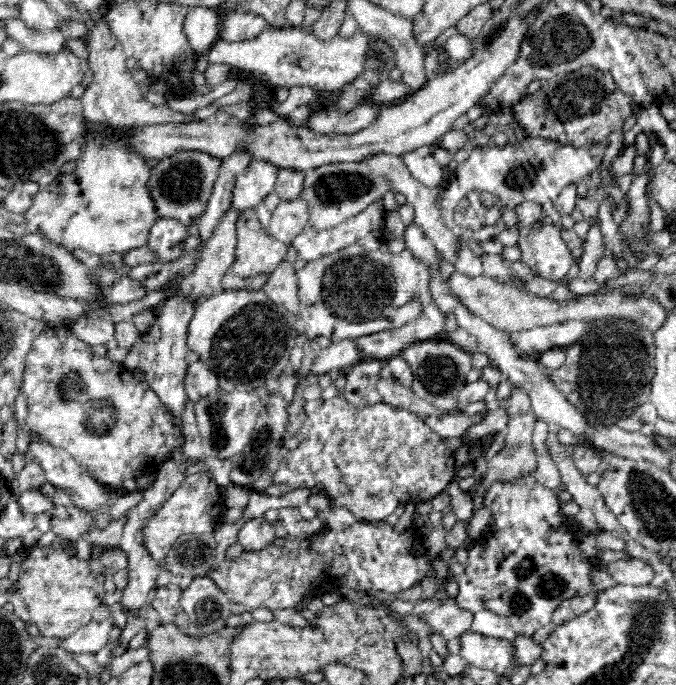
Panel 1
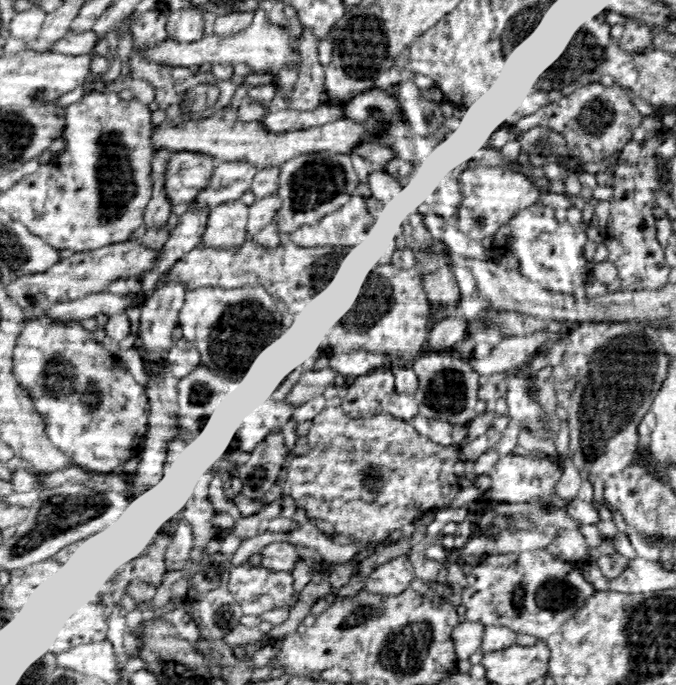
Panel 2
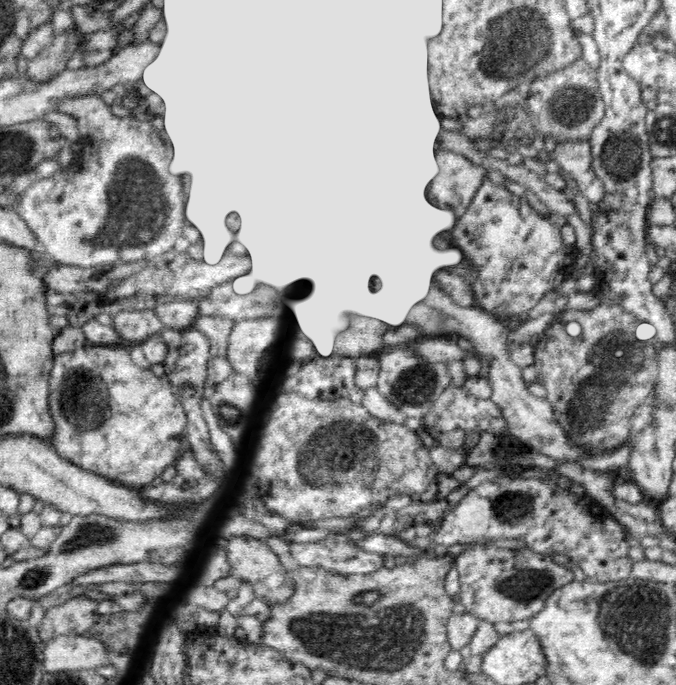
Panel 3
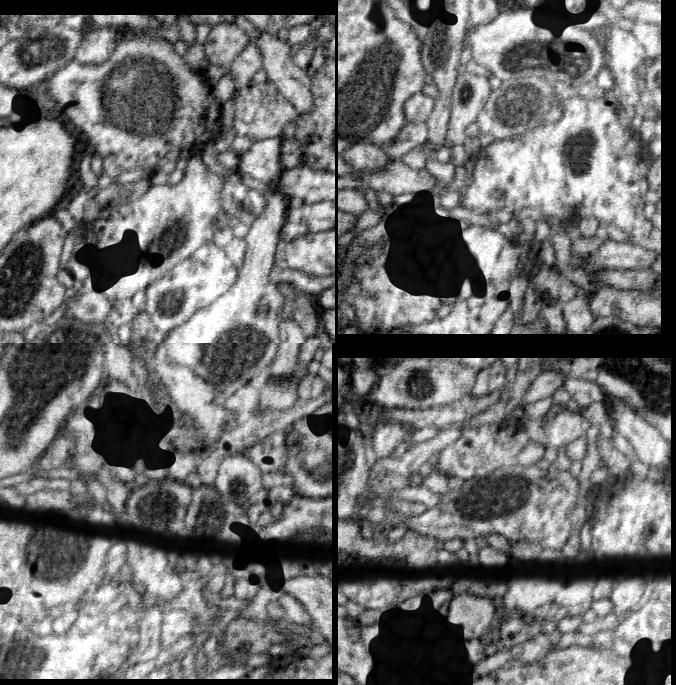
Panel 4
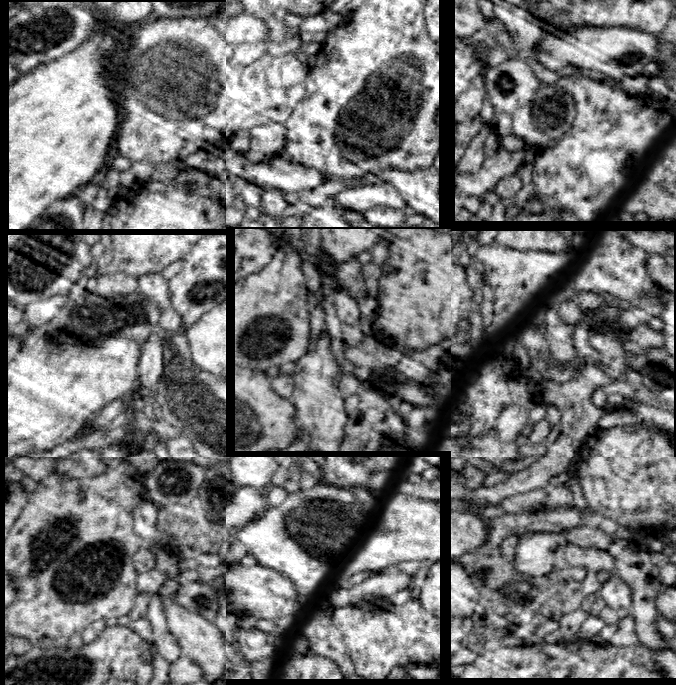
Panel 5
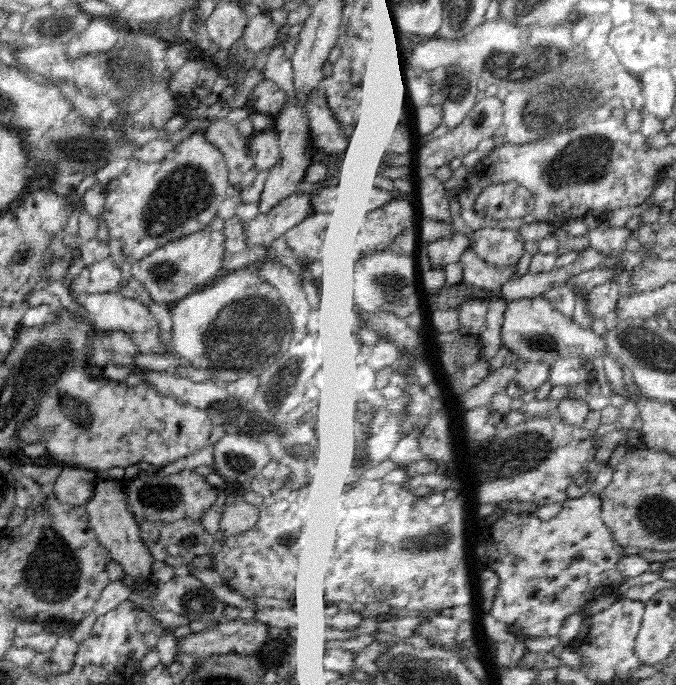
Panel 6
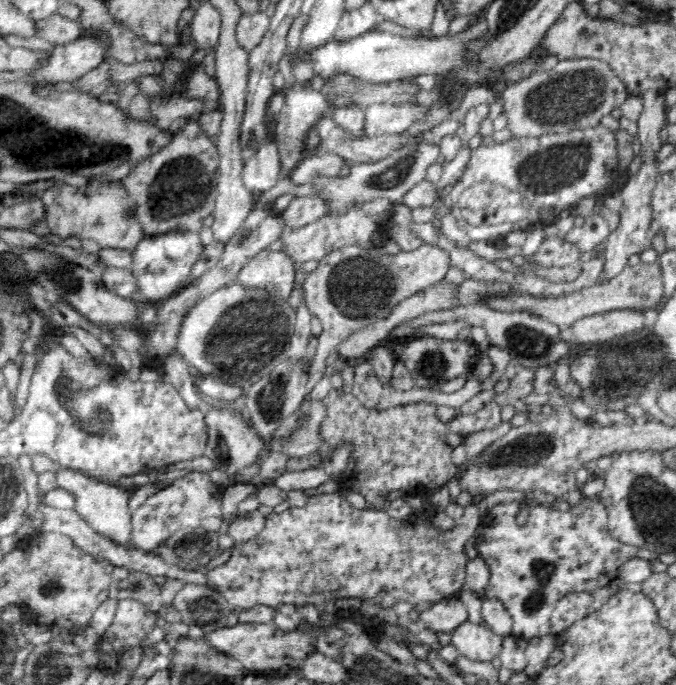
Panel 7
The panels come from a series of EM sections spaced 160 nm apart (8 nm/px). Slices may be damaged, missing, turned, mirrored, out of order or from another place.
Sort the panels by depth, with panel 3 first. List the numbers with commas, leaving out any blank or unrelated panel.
3, 2, 1, 7, 6, 4, 5

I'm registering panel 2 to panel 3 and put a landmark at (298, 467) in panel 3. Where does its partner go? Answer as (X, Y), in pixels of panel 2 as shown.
(335, 487)

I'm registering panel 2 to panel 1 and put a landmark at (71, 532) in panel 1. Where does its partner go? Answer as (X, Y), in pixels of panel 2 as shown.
(57, 519)

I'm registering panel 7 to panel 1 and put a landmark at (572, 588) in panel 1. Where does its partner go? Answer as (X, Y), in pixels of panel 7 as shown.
(572, 588)

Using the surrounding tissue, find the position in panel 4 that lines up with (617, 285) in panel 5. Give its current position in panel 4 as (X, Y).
(625, 301)

